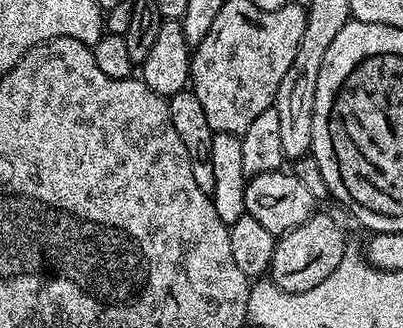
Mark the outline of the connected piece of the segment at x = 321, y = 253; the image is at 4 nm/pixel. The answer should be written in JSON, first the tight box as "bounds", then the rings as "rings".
{"bounds":[270,213,346,294],"rings":[[[313,213],[306,224],[298,224],[298,228],[276,239],[270,281],[291,294],[306,294],[310,288],[322,284],[322,280],[326,280],[326,276],[330,276],[330,272],[334,272],[344,259],[346,247],[339,224],[330,215],[320,213]]]}

